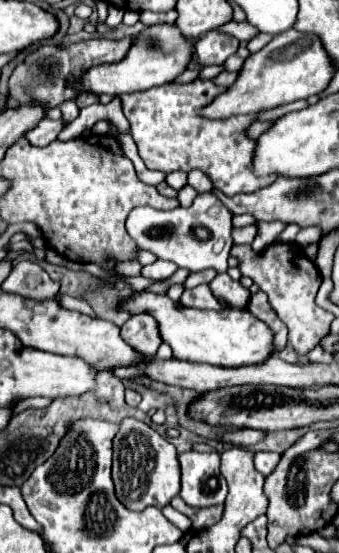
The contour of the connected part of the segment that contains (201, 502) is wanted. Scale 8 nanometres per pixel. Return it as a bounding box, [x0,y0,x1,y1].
[179,450,227,508]

